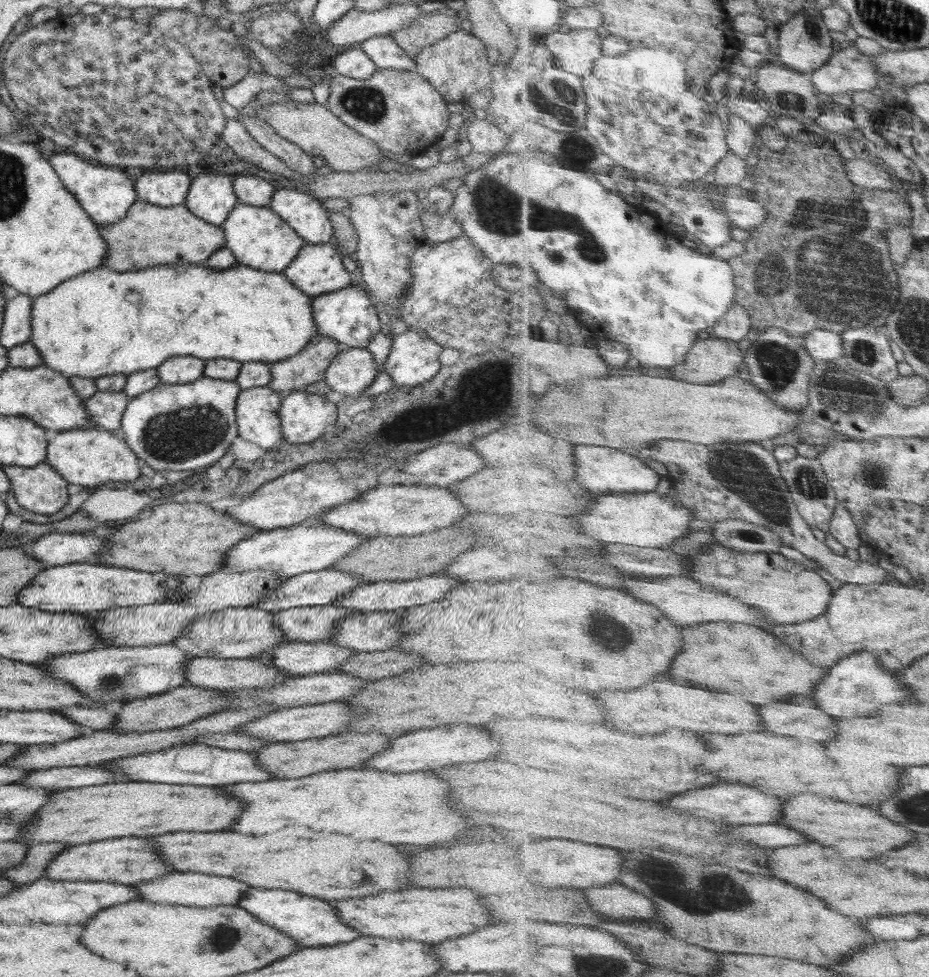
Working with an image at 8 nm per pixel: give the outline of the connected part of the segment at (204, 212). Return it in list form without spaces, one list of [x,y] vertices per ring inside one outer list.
[[[204,174],[191,180],[185,206],[198,218],[222,226],[230,211],[239,203],[233,189],[233,176]]]

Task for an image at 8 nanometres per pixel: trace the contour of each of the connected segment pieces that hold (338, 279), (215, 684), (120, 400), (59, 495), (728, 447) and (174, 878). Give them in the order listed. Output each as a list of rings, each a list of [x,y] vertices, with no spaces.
[[[334,242],[310,244],[300,249],[283,275],[311,297],[340,290],[353,283]]]
[[[190,656],[186,664],[182,664],[182,671],[186,675],[186,684],[192,684],[205,689],[218,689],[219,691],[232,691],[250,688],[274,688],[288,678],[294,677],[284,673],[280,667],[266,665],[258,659],[222,659]]]
[[[97,390],[90,398],[83,399],[83,408],[86,408],[92,426],[112,431],[121,428],[122,415],[128,398],[122,392],[102,392]]]
[[[48,464],[32,468],[4,465],[10,490],[22,508],[36,514],[54,514],[68,502],[69,483]]]
[[[662,440],[654,448],[640,450],[641,459],[656,458],[667,466],[668,478],[678,492],[678,498],[696,511],[696,518],[720,523],[740,519],[760,524],[782,535],[784,546],[791,546],[820,563],[832,576],[852,584],[882,584],[891,574],[882,564],[852,560],[833,552],[814,536],[813,527],[802,516],[797,501],[782,475],[782,462],[758,442],[724,441],[715,445],[683,440]]]
[[[174,871],[170,874],[160,876],[154,880],[138,882],[132,884],[136,887],[136,893],[140,895],[138,900],[154,901],[162,904],[184,904],[184,906],[218,906],[218,905],[237,905],[238,900],[250,890],[248,884],[234,880],[234,878],[226,878],[226,876],[210,876],[210,874],[200,874],[200,872],[180,872]]]

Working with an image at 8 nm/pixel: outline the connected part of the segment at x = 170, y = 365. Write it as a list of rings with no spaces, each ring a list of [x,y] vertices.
[[[174,355],[158,368],[158,378],[164,384],[188,384],[201,379],[205,361],[188,355]]]

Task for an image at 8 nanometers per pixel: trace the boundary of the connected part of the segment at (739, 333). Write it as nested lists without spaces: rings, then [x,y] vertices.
[[[734,302],[730,312],[726,316],[722,316],[712,330],[714,330],[715,336],[721,339],[736,342],[747,339],[748,334],[752,332],[752,320],[750,320],[748,309],[740,303]]]

